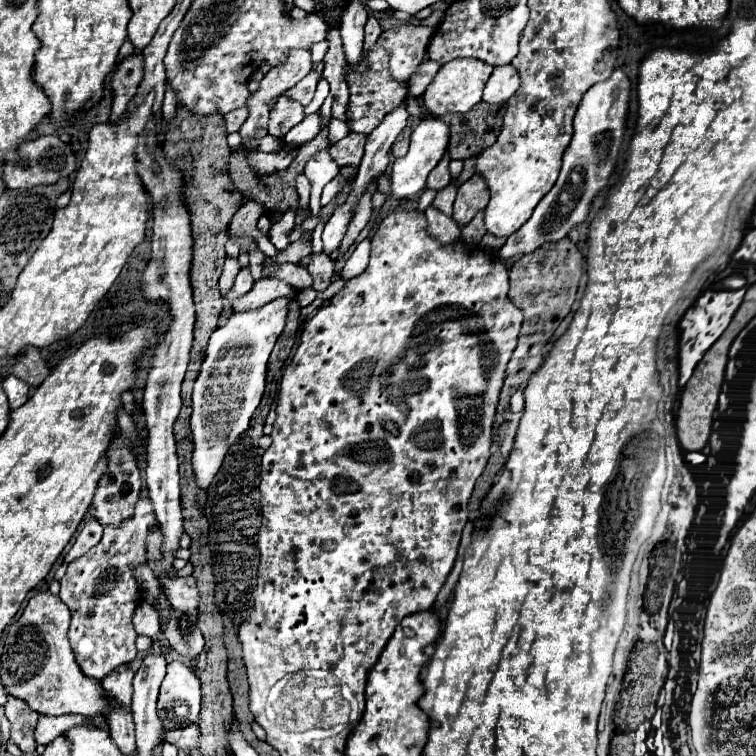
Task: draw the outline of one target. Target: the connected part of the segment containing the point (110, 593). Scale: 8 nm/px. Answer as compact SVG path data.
M140 497L140 503L136 505L136 515L128 521L124 521L120 527L104 527L104 537L98 545L94 545L84 557L72 561L66 569L66 575L60 581L60 599L68 605L72 623L68 629L68 639L72 645L72 651L76 655L76 663L80 665L82 673L90 679L102 679L112 669L116 669L122 663L130 663L136 657L136 637L132 625L132 613L138 607L140 601L140 587L134 579L134 569L142 563L146 563L146 535L150 525L154 523L156 515L152 511L152 503L148 497Z

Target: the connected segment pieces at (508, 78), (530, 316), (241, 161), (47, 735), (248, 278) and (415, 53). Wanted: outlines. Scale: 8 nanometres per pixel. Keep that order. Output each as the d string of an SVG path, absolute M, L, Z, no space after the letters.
M496 67L484 87L484 95L482 101L490 103L490 105L498 105L498 103L506 103L518 89L520 85L520 77L516 75L516 69L510 67Z
M562 239L556 247L542 247L532 255L520 257L510 269L510 293L512 303L524 311L524 325L520 331L520 341L534 345L548 341L564 317L572 311L576 301L578 285L584 275L584 255L582 249L570 239Z
M322 129L312 141L304 143L304 145L298 149L296 159L292 161L292 165L290 165L288 169L276 171L276 173L272 173L272 175L256 175L256 173L250 169L248 161L246 161L246 149L244 149L244 147L238 147L238 149L232 151L232 155L230 155L228 173L230 173L230 179L232 179L234 187L236 187L242 195L246 195L248 199L256 199L258 203L262 203L264 209L268 211L268 215L284 213L284 211L288 211L290 207L296 207L296 213L302 213L302 209L298 207L298 193L296 193L296 187L294 187L294 181L296 181L296 177L304 171L304 165L306 165L306 161L310 159L310 155L316 153L316 151L320 151L320 149L326 149L326 147L330 147L328 129Z
M40 715L34 737L37 744L47 745L56 737L64 735L64 731L72 725L88 725L90 721L82 715L60 715L60 717L48 717Z
M244 267L244 269L238 273L232 289L226 293L226 299L228 299L228 301L234 301L236 297L242 297L244 293L248 293L248 291L252 289L252 285L254 285L254 277L250 275L250 267Z
M402 25L382 31L378 43L390 51L390 73L408 85L412 71L424 61L434 29L426 25Z

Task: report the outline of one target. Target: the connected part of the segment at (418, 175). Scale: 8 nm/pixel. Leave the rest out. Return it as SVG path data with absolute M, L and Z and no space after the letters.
M440 117L438 119L424 119L424 121L420 121L420 125L414 129L414 133L410 137L408 153L404 157L396 159L394 165L392 165L390 181L392 181L392 193L396 193L396 197L406 199L406 197L412 197L412 195L420 193L426 187L428 173L438 165L438 161L446 153L448 137L450 137L448 135L448 125Z

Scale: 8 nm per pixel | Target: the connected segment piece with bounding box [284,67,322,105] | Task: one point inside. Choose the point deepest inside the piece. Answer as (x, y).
(302, 92)

